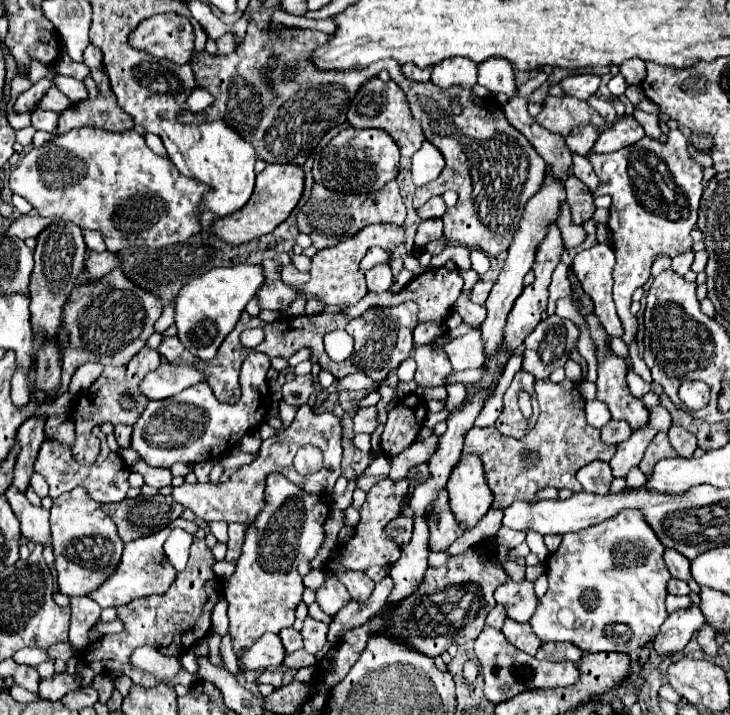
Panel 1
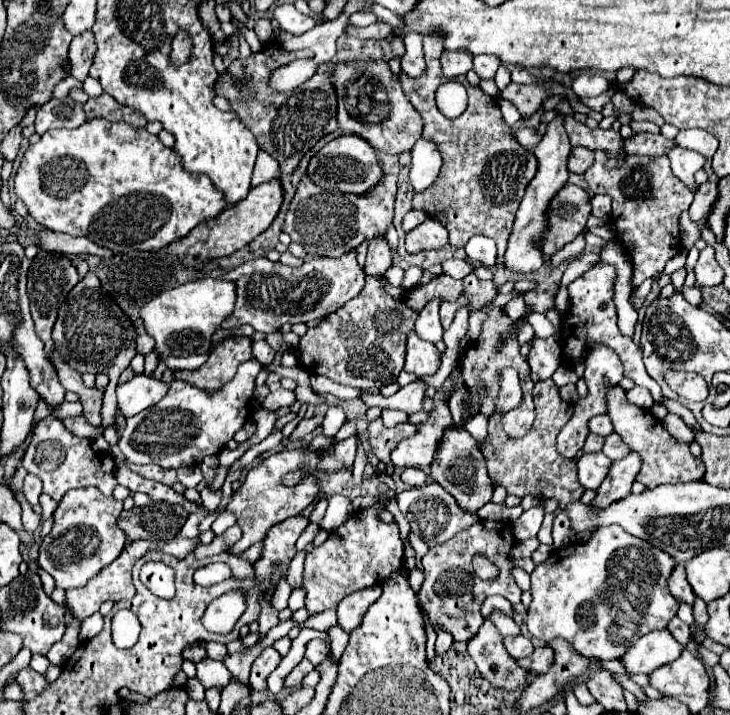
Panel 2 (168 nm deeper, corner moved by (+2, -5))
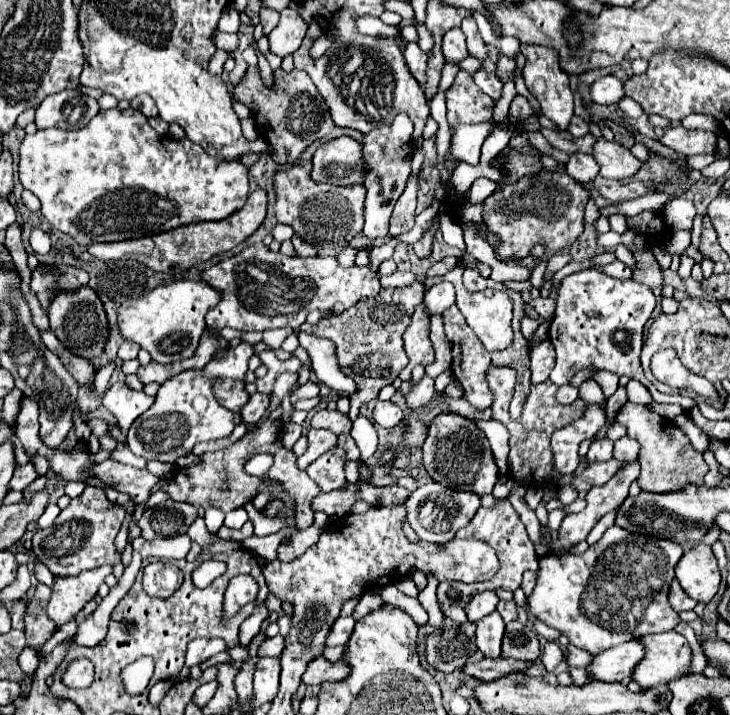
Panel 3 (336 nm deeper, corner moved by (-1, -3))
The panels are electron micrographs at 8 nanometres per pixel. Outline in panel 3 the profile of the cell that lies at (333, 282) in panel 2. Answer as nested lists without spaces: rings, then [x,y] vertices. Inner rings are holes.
[[[255,243],[241,253],[211,265],[201,273],[201,281],[209,283],[213,289],[221,291],[221,303],[213,307],[205,321],[207,327],[223,329],[239,329],[239,331],[265,331],[277,327],[291,327],[299,329],[311,309],[331,309],[335,303],[343,303],[343,307],[355,305],[363,297],[377,297],[377,283],[379,275],[371,267],[347,267],[343,269],[335,257],[287,257],[283,253],[273,253],[267,245]]]

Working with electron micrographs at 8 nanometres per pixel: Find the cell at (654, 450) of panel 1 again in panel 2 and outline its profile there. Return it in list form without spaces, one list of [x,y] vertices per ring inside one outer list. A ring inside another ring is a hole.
[[[606,381],[606,415],[612,419],[614,431],[622,437],[622,441],[626,441],[626,445],[630,445],[630,449],[642,457],[642,469],[636,479],[648,489],[654,489],[662,483],[700,481],[704,477],[702,459],[692,457],[686,445],[674,443],[670,433],[664,431],[662,423],[656,421],[656,417],[648,409],[630,403],[626,391],[620,385],[610,385],[608,381]]]

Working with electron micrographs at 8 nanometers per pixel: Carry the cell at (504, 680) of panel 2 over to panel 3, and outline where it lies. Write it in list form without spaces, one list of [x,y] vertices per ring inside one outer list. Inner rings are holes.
[[[489,613],[481,621],[477,621],[477,647],[483,651],[485,657],[499,657],[501,655],[501,639],[505,631],[505,621],[501,615]]]

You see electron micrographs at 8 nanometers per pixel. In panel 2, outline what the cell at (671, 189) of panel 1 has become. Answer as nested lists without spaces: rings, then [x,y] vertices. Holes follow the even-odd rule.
[[[594,153],[594,165],[584,173],[592,193],[612,197],[612,225],[616,237],[626,245],[634,265],[632,285],[642,285],[650,275],[662,273],[666,261],[680,251],[680,215],[690,209],[694,193],[680,181],[666,157],[626,155],[626,161],[616,169],[606,169],[606,153]]]

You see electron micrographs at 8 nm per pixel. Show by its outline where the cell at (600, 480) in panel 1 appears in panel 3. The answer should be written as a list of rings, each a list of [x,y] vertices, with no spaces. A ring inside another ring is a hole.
[[[603,437],[603,439],[593,441],[593,445],[587,451],[587,459],[589,461],[607,461],[613,457],[611,453],[613,453],[613,441]]]

